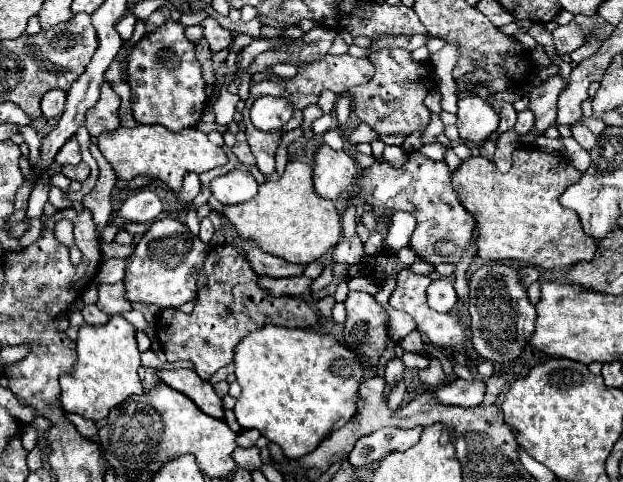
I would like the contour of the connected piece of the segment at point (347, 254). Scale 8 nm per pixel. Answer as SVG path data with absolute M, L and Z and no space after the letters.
M358 236L342 238L332 252L332 260L339 263L358 264L362 261L363 252L364 246Z

